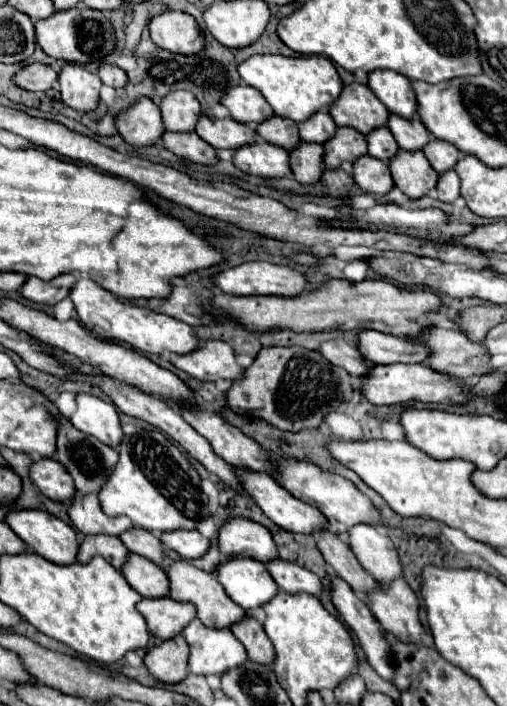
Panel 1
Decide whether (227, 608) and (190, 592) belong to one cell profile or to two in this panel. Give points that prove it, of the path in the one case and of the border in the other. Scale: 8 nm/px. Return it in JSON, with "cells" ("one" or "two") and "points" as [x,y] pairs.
{"cells":"one","points":[[208,607]]}

